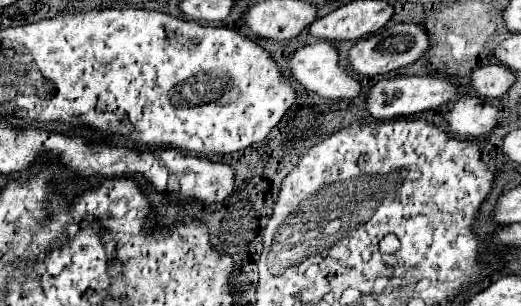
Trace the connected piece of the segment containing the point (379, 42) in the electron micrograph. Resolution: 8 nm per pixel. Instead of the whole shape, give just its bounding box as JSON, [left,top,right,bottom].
[346,23,428,77]

